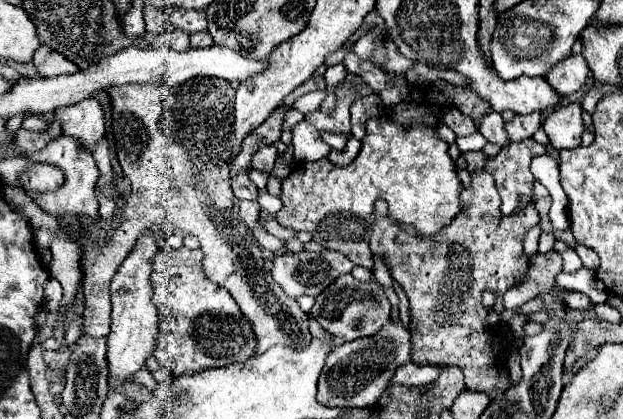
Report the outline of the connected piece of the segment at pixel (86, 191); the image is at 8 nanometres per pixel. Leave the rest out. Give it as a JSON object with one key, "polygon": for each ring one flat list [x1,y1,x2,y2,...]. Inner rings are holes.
{"polygon":[[60,135,58,139,52,139,40,153,38,153,38,161,40,163,50,163,50,165,56,165,64,171,64,185,54,191,54,193,34,193,34,191,26,191,44,211,52,213,52,215,88,215,92,219,100,219,100,213,98,213,98,199,96,199,96,193,94,193,94,187,96,187,96,181,100,177,100,169,92,157,90,151,86,151,86,147,80,147,78,139,70,137,70,135]]}

